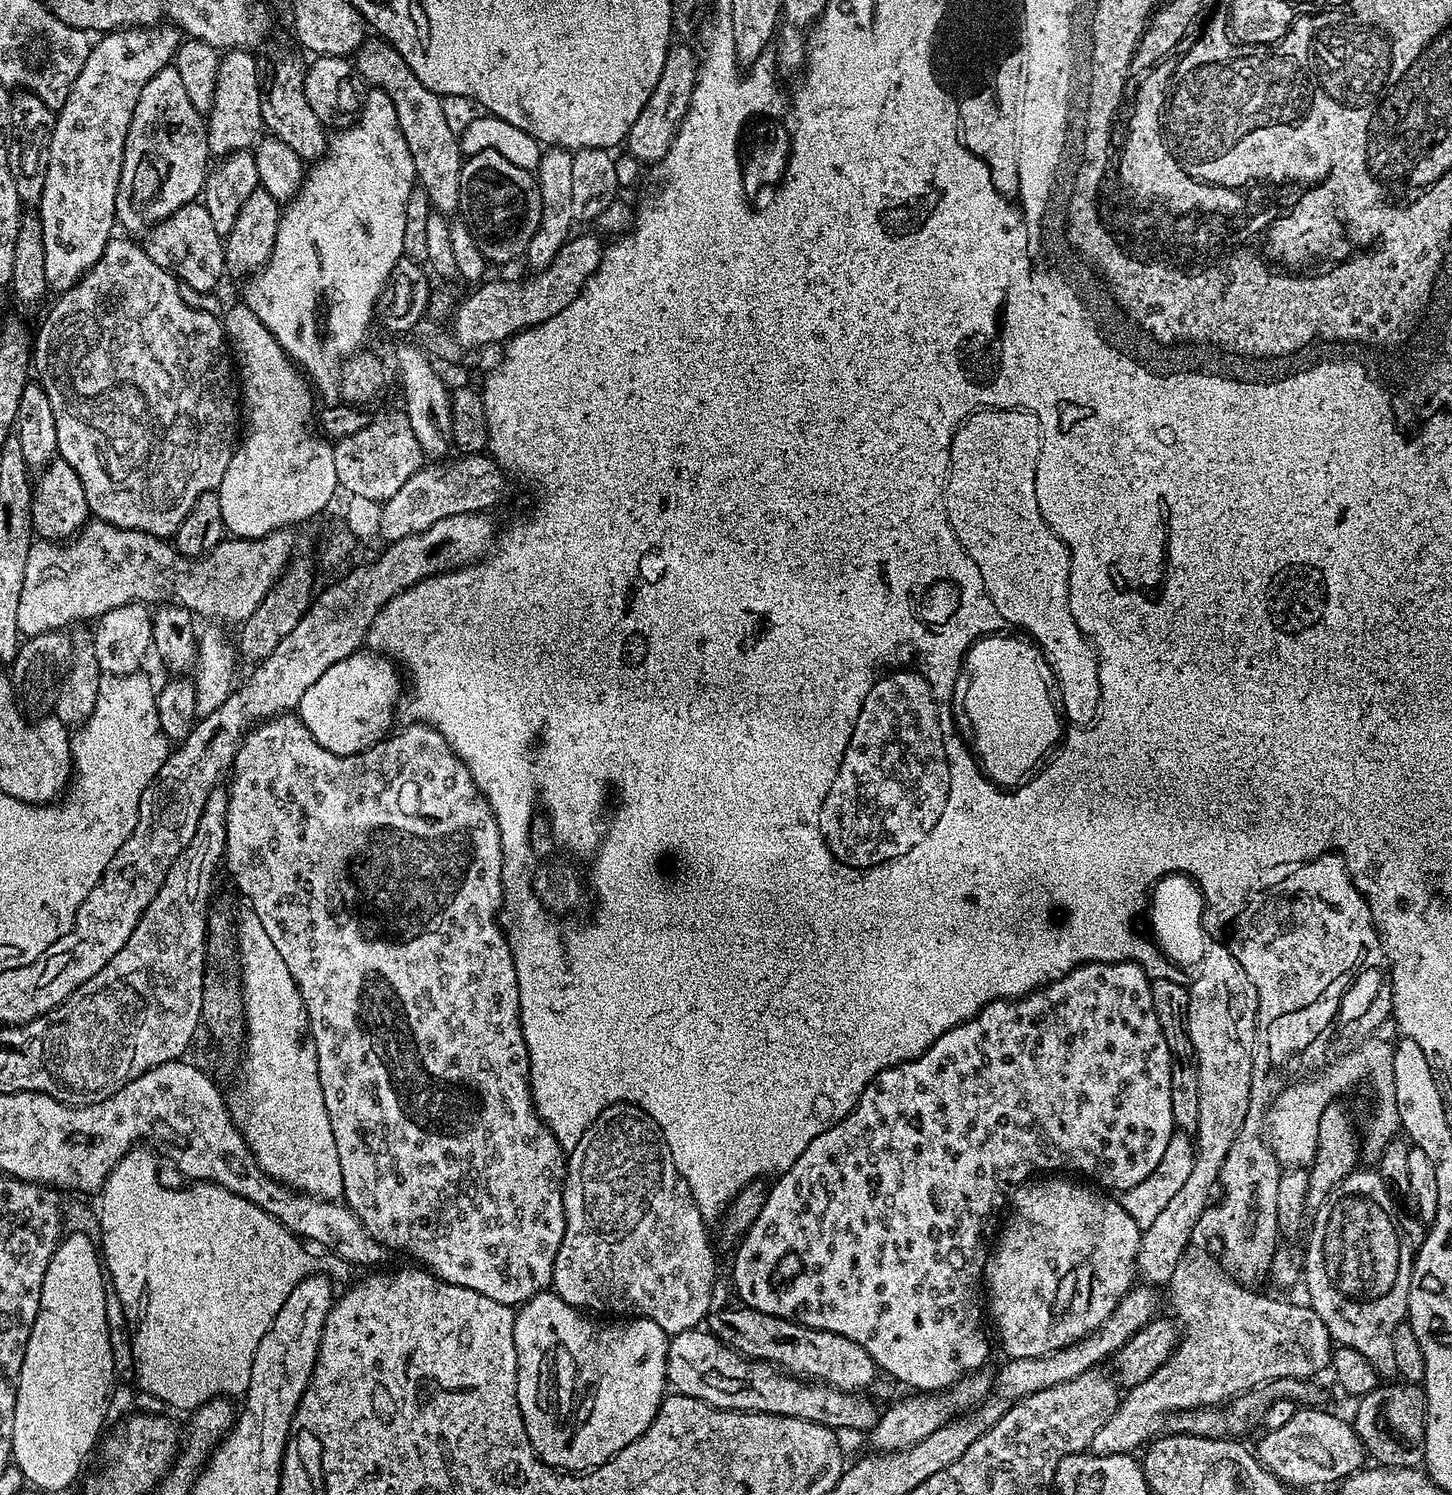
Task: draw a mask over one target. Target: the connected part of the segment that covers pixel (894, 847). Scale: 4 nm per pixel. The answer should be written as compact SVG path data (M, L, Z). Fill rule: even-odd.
M892 671L896 672L889 676L881 675L872 685L868 704L864 704L864 712L860 712L860 724L856 724L856 736L852 736L852 772L856 772L856 784L864 784L864 796L876 796L876 800L872 800L872 804L876 804L876 816L868 816L868 820L892 820L892 828L880 828L880 832L872 832L872 836L856 840L856 852L860 852L860 856L852 856L852 860L884 860L884 856L892 856L892 852L904 852L904 848L912 848L920 836L926 838L926 834L938 826L938 818L942 818L948 797L950 783L948 776L944 776L944 764L940 764L940 748L945 740L940 733L939 711L876 712L878 696L929 696L932 693L928 679L919 672Z

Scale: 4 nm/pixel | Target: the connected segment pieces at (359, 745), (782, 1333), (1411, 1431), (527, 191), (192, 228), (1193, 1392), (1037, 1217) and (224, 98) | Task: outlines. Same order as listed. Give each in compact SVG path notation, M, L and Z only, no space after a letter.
M357 650L352 655L334 662L302 694L298 701L298 715L306 730L310 730L310 734L320 746L334 754L349 756L377 744L389 735L393 727L392 707L401 696L401 669L379 651Z
M735 1307L724 1308L721 1312L709 1312L706 1317L706 1328L722 1343L735 1348L741 1355L753 1361L773 1364L791 1376L828 1383L844 1394L859 1393L860 1388L870 1387L872 1379L878 1376L877 1366L870 1354L866 1354L866 1350L862 1350L858 1342L842 1338L842 1334L807 1328L795 1324L793 1320L778 1318L774 1314L762 1314L762 1310Z
M1396 1382L1387 1383L1390 1384L1388 1386L1385 1386L1385 1384L1380 1384L1372 1391L1363 1394L1363 1396L1359 1397L1359 1400L1357 1401L1358 1406L1356 1408L1356 1420L1354 1419L1354 1426L1360 1435L1360 1439L1362 1439L1364 1443L1367 1453L1371 1456L1372 1460L1373 1458L1375 1459L1373 1461L1377 1465L1380 1465L1381 1467L1398 1468L1401 1467L1402 1464L1402 1460L1400 1460L1400 1441L1402 1441L1404 1437L1407 1437L1410 1441L1416 1442L1416 1444L1423 1443L1424 1430L1425 1430L1426 1396L1423 1385L1420 1385L1419 1383L1416 1384L1406 1384L1404 1382L1400 1384L1392 1384L1392 1383Z
M484 149L467 157L460 175L459 215L468 224L486 261L508 264L516 252L523 253L538 229L542 201L537 177L516 166L497 150Z
M191 202L170 213L167 219L156 221L147 229L144 238L144 253L154 258L158 266L167 268L187 287L189 284L196 292L210 291L223 276L226 276L225 241L218 234L218 230L214 230L214 222L210 222L210 214L205 210L203 203Z
M1190 1246L1182 1254L1182 1258L1178 1258L1178 1266L1174 1266L1174 1274L1168 1279L1167 1291L1172 1291L1172 1308L1175 1319L1178 1321L1178 1343L1176 1349L1170 1354L1170 1358L1166 1362L1162 1362L1162 1366L1158 1366L1150 1378L1146 1378L1146 1382L1142 1382L1138 1386L1127 1389L1123 1393L1120 1404L1116 1408L1116 1413L1112 1415L1110 1425L1110 1433L1112 1432L1112 1444L1116 1448L1136 1448L1147 1445L1161 1431L1162 1425L1165 1423L1166 1417L1173 1412L1184 1412L1188 1408L1210 1408L1213 1406L1223 1405L1225 1402L1240 1396L1243 1392L1251 1392L1253 1388L1258 1388L1262 1384L1269 1384L1272 1380L1278 1378L1305 1378L1315 1377L1315 1372L1320 1372L1329 1367L1332 1362L1334 1351L1334 1341L1322 1318L1318 1318L1318 1314L1307 1303L1291 1304L1288 1300L1275 1300L1272 1296L1259 1296L1256 1290L1251 1287L1239 1284L1237 1280L1229 1276L1225 1271L1223 1264L1215 1255L1212 1256L1208 1252L1203 1252L1197 1246Z
M1029 1178L1023 1184L1016 1185L1010 1193L1010 1211L1007 1213L1008 1221L1003 1221L994 1243L988 1253L988 1261L984 1263L984 1279L986 1285L986 1308L992 1311L992 1320L1000 1331L1000 1340L1008 1351L1009 1357L1026 1358L1027 1356L1044 1356L1048 1352L1070 1346L1078 1342L1083 1336L1090 1334L1102 1322L1114 1313L1120 1299L1133 1287L1134 1273L1136 1272L1136 1255L1140 1245L1142 1229L1136 1225L1134 1218L1126 1214L1126 1210L1120 1205L1119 1199L1097 1190L1095 1187L1087 1188L1084 1184L1075 1184L1075 1179L1056 1180L1060 1178Z
M234 47L220 57L211 110L206 114L208 151L213 157L222 158L235 150L248 150L261 135L260 98L262 76L256 69L256 60L251 51Z

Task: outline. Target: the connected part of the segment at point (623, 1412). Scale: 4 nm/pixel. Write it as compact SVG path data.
M545 1290L531 1296L519 1305L514 1322L514 1350L518 1354L518 1410L522 1414L522 1422L526 1426L526 1434L530 1446L539 1456L540 1461L548 1467L563 1470L568 1474L583 1474L604 1464L616 1456L630 1442L634 1442L650 1426L650 1422L658 1414L660 1401L666 1395L667 1378L667 1348L669 1333L658 1326L658 1322L643 1318L612 1318L609 1324L603 1324L603 1319L593 1318L581 1309L570 1306L552 1290Z

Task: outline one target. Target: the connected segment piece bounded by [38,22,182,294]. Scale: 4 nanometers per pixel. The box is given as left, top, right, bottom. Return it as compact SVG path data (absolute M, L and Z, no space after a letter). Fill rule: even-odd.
M171 23L159 26L132 26L127 30L112 30L101 35L100 40L88 49L82 70L68 87L64 104L56 112L54 134L50 138L48 158L44 161L46 174L38 215L42 222L42 250L46 282L53 293L68 291L77 280L96 264L104 253L116 219L116 195L122 170L122 154L130 118L138 102L142 86L158 72L173 63L182 33Z

